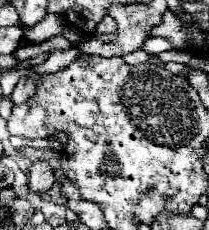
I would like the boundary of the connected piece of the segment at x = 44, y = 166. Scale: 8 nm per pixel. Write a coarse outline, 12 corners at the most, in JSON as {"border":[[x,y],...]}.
{"border":[[47,161],[33,163],[27,187],[33,193],[45,193],[53,187]]}

